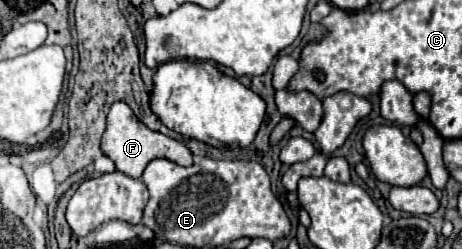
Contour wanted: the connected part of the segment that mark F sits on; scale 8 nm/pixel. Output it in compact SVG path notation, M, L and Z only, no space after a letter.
M116 101L110 107L108 127L102 135L102 151L104 151L104 155L108 155L116 163L116 169L122 171L128 177L140 177L142 171L146 169L146 165L156 157L170 159L170 161L174 161L178 165L184 165L184 167L194 163L192 151L186 147L186 143L176 141L168 135L162 135L160 131L148 129L142 121L138 121L138 117L132 113L132 109L124 101Z

